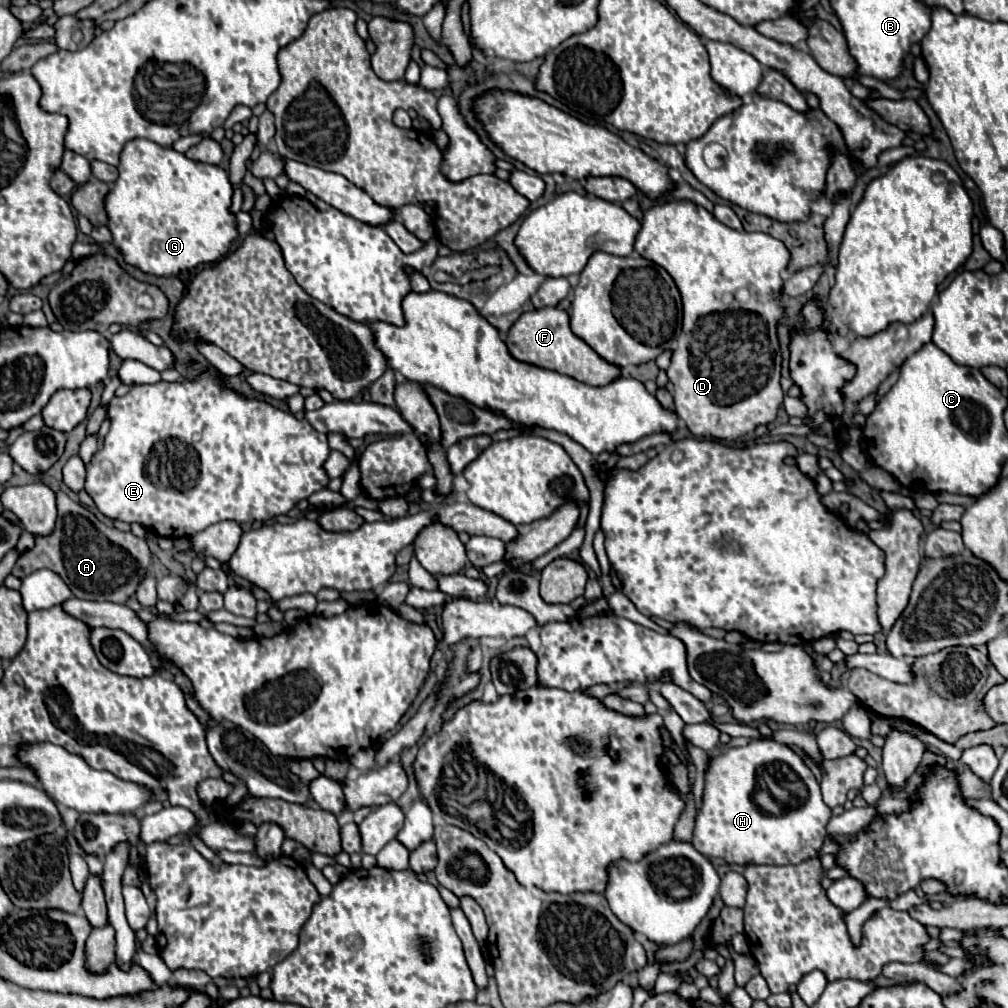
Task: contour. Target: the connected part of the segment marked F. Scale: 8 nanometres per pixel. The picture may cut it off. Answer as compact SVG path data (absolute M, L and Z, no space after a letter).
M540 308L524 312L508 330L508 352L520 362L534 364L546 370L556 370L590 386L606 386L620 374L620 370L612 364L606 364L606 360L602 360L584 340L574 336L574 332L568 326L568 320L568 314L558 308Z

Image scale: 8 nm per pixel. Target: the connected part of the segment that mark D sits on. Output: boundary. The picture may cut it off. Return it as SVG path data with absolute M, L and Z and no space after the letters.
M670 200L670 202L664 202L664 204L654 204L652 208L648 208L640 220L642 228L636 236L636 242L634 242L634 250L662 266L676 282L680 294L682 294L682 300L684 300L684 310L682 310L682 332L680 336L674 340L672 348L674 348L674 356L672 356L672 362L670 362L670 368L666 370L668 372L668 378L672 380L674 384L674 404L676 404L676 414L686 422L688 430L696 436L696 438L706 438L706 440L720 440L720 442L732 442L752 430L756 430L756 426L760 424L770 424L774 418L776 418L776 412L782 404L782 388L780 388L780 346L778 346L778 338L776 338L776 322L780 320L782 316L782 308L776 300L780 288L782 288L782 278L780 278L780 272L786 268L788 264L788 258L790 254L786 252L786 246L764 234L764 232L738 232L738 230L732 230L728 226L724 226L722 222L718 222L706 208L702 206L696 206L694 202L688 202L688 200Z

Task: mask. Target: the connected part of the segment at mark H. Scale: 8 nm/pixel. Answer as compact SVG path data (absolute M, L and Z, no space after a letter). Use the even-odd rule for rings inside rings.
M774 740L750 742L742 748L730 748L710 758L706 768L706 786L704 786L704 804L696 818L692 844L706 858L724 858L730 864L800 864L802 860L814 858L822 848L826 838L826 824L832 816L832 810L824 804L820 786L810 772L810 768L786 746ZM770 764L786 764L792 770L798 770L798 780L804 784L806 794L798 800L804 800L794 810L782 814L768 814L756 802L756 778L758 768Z

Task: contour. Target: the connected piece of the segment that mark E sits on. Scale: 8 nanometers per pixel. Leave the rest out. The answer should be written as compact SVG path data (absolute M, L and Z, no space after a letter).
M208 366L206 370L202 370L198 374L196 380L184 380L184 382L156 382L152 386L140 386L140 388L132 388L126 396L112 400L108 406L108 414L110 414L110 430L104 438L102 448L94 454L94 458L90 460L90 464L86 466L86 492L92 496L92 500L96 502L98 510L108 516L108 518L118 518L122 522L138 522L144 528L154 530L154 534L164 536L164 538L190 538L196 532L206 530L208 526L222 522L222 520L234 520L238 524L244 522L268 522L276 516L288 514L300 500L312 496L316 490L322 490L328 486L330 478L324 470L324 462L330 456L330 446L328 446L328 438L326 434L316 432L314 428L310 428L310 422L306 418L298 420L290 410L282 410L276 408L272 404L268 404L266 400L258 400L258 398L246 398L244 394L228 388L224 384L224 378L212 368Z

